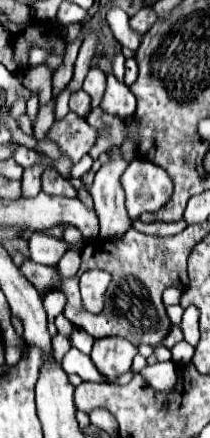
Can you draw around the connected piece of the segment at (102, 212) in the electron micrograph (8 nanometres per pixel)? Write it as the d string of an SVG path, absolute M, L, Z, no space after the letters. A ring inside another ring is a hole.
M110 147L106 153L110 155L110 161L96 171L90 193L100 221L100 237L114 241L130 229L124 207L124 189L120 185L120 175L126 171L128 161L124 161L120 147Z

